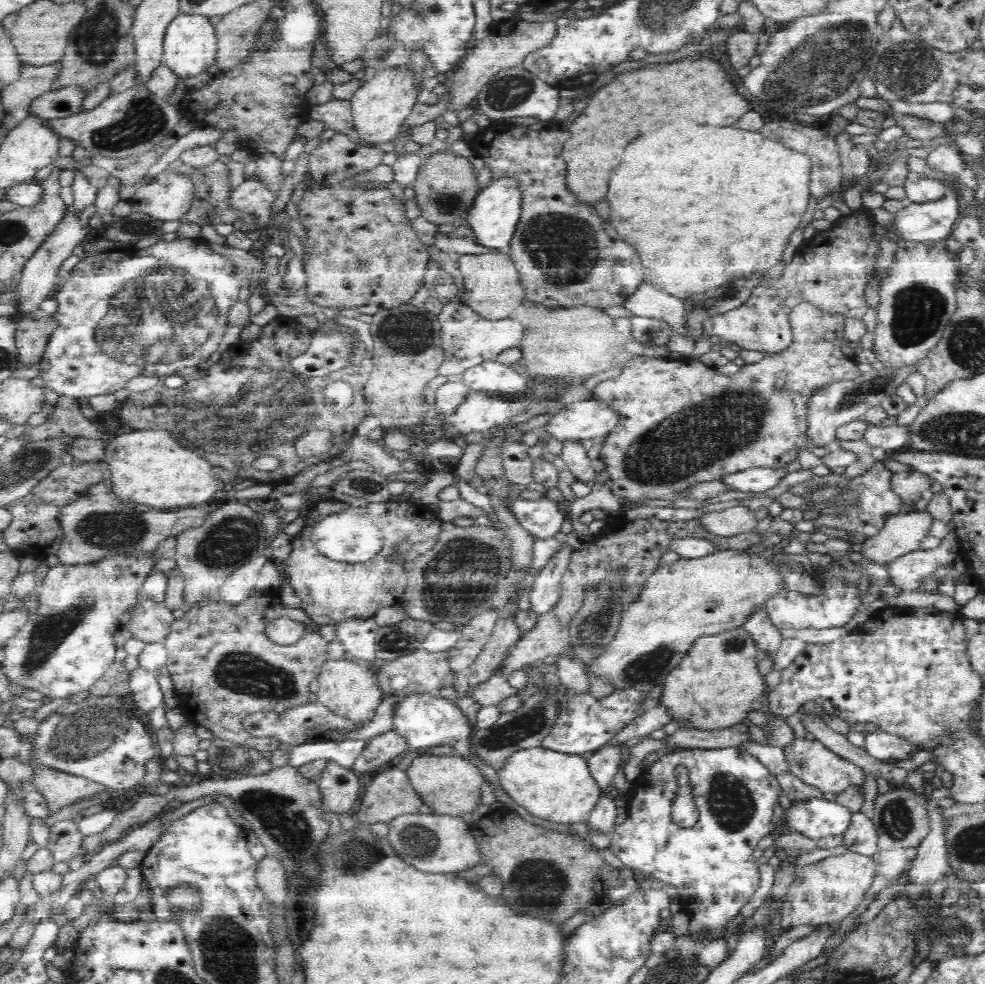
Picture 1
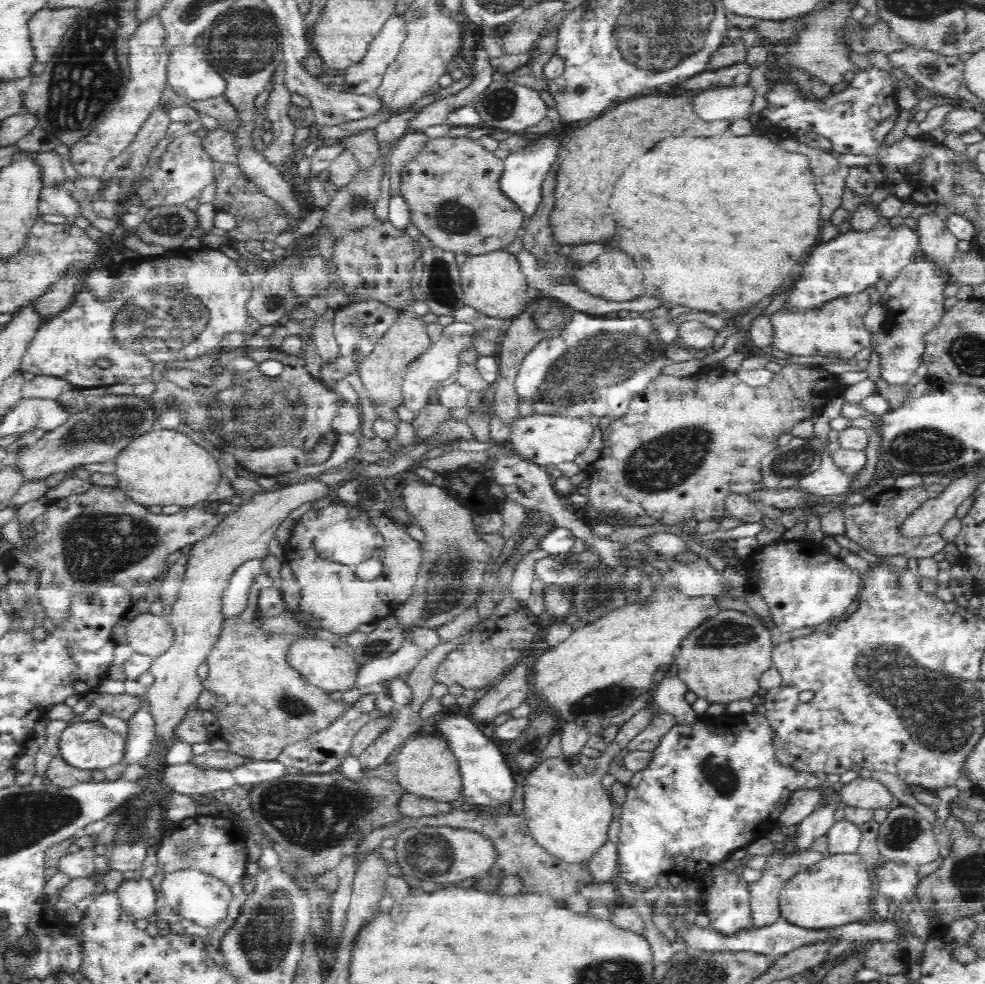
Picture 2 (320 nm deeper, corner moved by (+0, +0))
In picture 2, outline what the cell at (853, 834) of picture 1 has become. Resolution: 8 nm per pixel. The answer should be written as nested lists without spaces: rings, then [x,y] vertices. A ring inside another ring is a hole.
[[[887,858],[884,864],[873,869],[874,882],[888,900],[898,903],[906,903],[911,900],[912,891],[916,891],[919,879],[916,876],[918,866],[896,864],[891,858]]]

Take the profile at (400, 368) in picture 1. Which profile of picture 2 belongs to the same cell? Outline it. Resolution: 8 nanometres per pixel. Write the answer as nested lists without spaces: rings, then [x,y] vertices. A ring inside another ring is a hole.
[[[412,308],[400,311],[394,324],[376,344],[374,352],[370,353],[359,366],[357,377],[361,379],[369,399],[374,405],[382,406],[384,410],[394,410],[405,404],[401,386],[409,366],[431,348],[432,342],[426,330],[427,322],[419,321],[423,316],[418,316],[418,319],[412,319],[412,316],[418,316]]]

